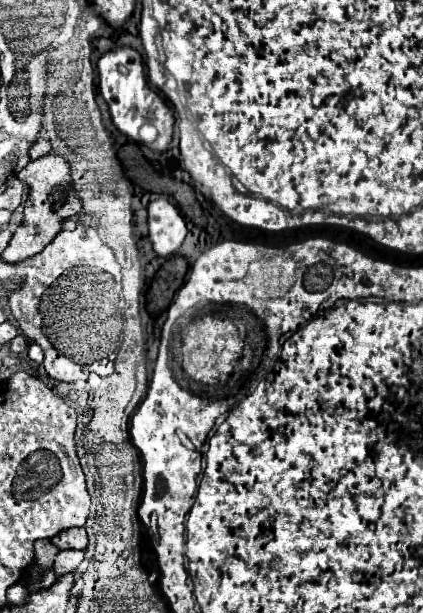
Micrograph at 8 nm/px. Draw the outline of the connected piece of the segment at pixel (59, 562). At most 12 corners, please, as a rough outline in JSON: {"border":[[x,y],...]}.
{"border":[[60,551],[54,561],[58,575],[74,573],[84,551]]}

